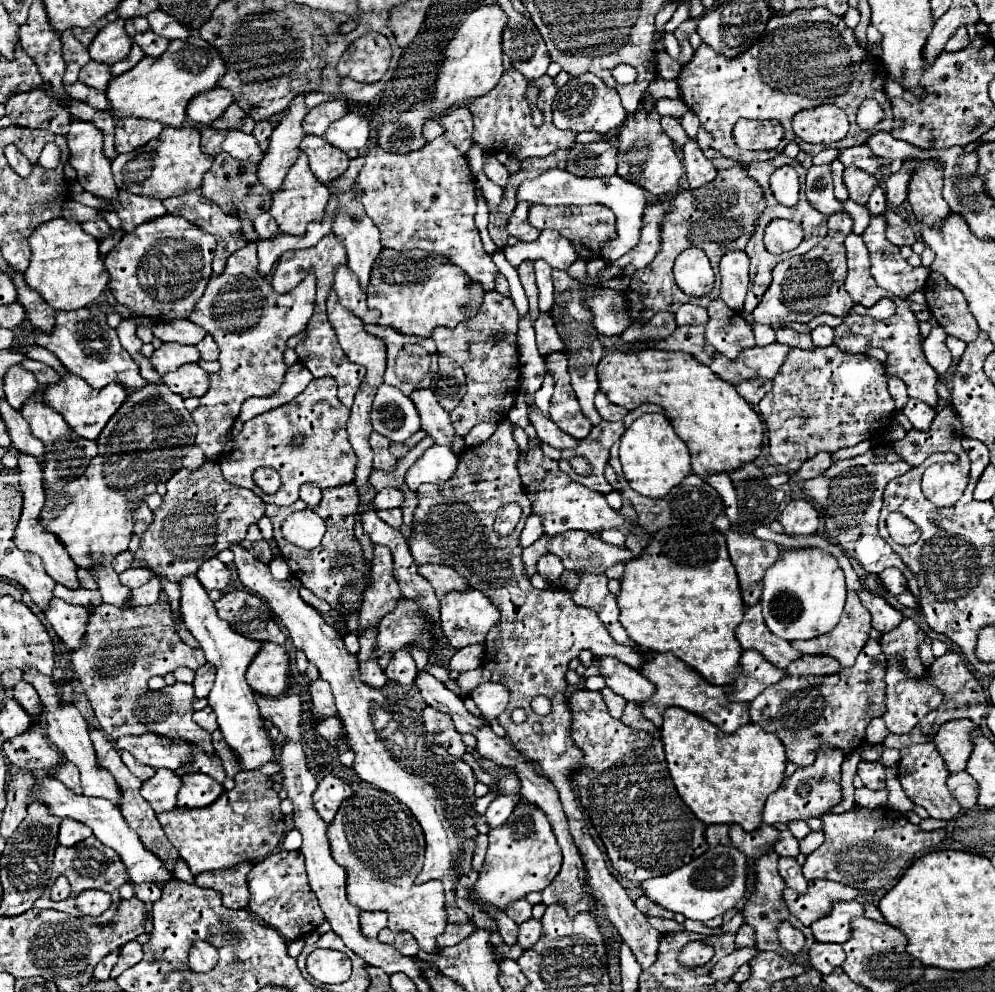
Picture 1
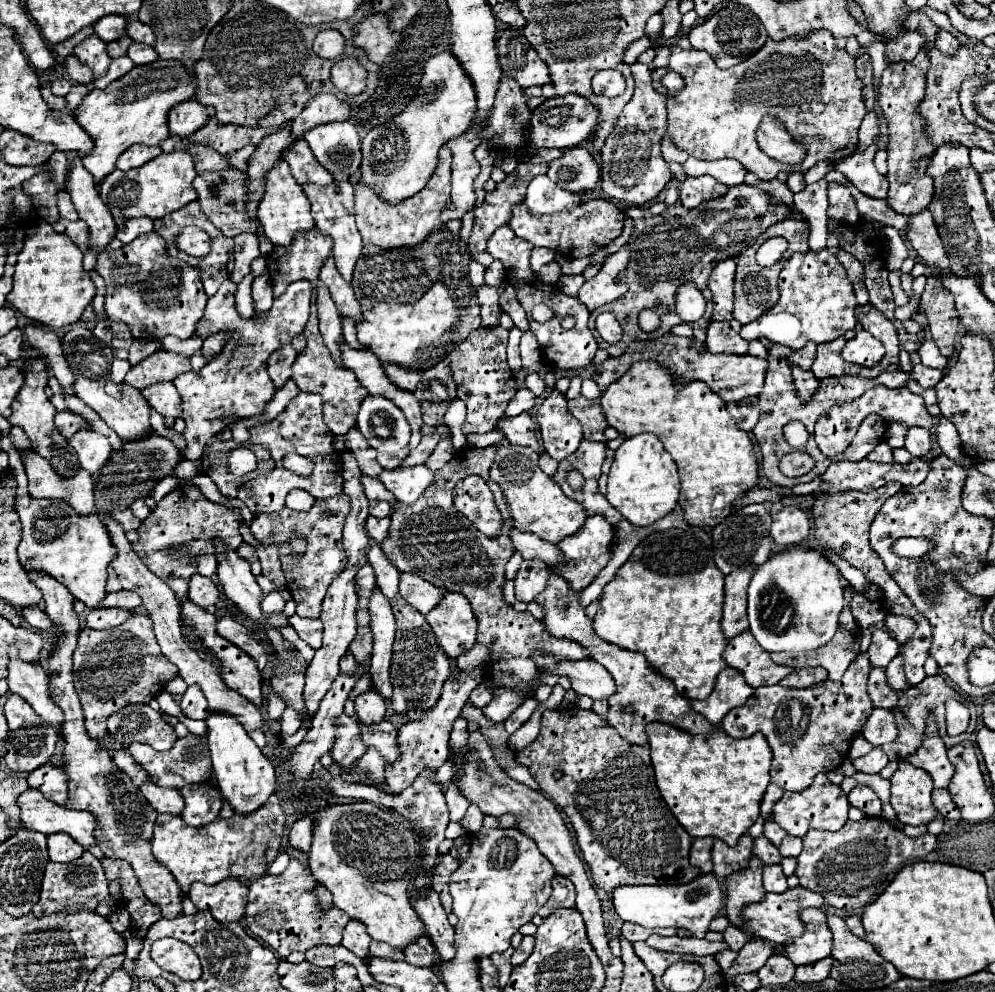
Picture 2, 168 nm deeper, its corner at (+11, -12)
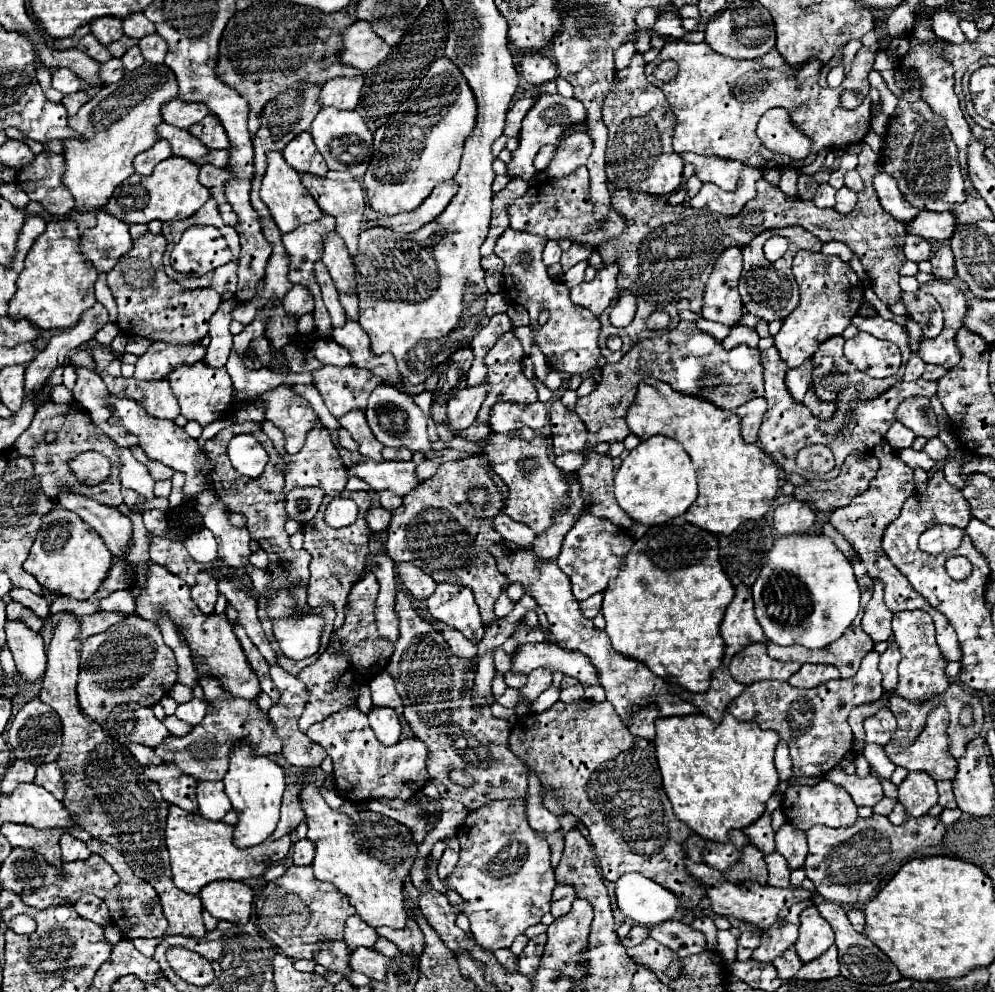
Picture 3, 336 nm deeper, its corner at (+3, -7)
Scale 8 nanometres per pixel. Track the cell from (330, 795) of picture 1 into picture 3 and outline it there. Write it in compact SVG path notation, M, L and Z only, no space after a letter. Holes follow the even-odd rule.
M307 838L299 840L293 846L293 864L295 866L309 866L313 862L313 856L315 856L315 846Z

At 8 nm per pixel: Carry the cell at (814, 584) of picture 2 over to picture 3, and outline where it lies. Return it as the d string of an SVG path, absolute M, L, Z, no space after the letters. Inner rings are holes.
M789 534L773 542L767 562L751 588L755 618L769 642L825 648L849 628L859 612L859 586L853 566L823 534Z

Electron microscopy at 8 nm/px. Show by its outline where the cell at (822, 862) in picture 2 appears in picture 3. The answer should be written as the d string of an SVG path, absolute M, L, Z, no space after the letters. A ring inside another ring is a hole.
M873 814L871 818L857 818L847 828L813 826L807 830L809 854L805 860L805 874L815 884L817 894L837 904L869 902L881 886L885 886L895 872L913 858L915 852L927 846L937 846L945 834L939 818L921 816L907 818L901 826L893 826L885 816Z

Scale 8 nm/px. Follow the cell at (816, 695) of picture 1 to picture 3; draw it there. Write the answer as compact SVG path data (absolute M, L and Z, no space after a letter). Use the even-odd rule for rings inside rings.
M873 650L863 658L861 668L853 678L825 682L813 690L797 690L789 682L777 680L755 682L745 686L745 690L729 704L727 710L737 720L755 720L761 730L777 730L779 736L789 744L795 774L803 772L807 776L823 776L831 768L839 766L841 758L849 754L853 746L853 732L847 724L851 708L865 702L875 702L883 696L883 676L877 664L879 654Z

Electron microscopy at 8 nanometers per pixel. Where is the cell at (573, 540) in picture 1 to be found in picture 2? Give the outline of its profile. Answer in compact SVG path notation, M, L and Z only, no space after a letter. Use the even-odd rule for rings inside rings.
M519 529L511 531L513 547L523 555L523 559L539 559L547 563L547 567L559 567L563 563L563 553L559 545L553 545L549 541L541 541L533 533L523 533Z

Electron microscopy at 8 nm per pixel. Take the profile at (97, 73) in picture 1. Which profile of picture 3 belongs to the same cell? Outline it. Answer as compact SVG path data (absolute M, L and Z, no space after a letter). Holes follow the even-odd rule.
M75 92L75 94L71 94L71 96L65 96L63 100L61 100L61 104L67 108L67 112L69 112L69 116L73 116L85 102L89 100L89 96L85 94L85 92Z

